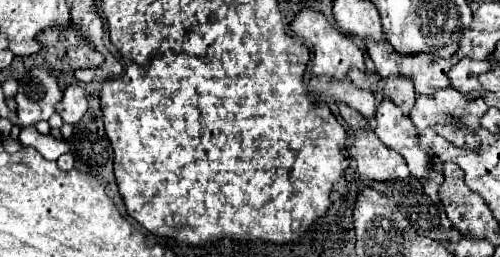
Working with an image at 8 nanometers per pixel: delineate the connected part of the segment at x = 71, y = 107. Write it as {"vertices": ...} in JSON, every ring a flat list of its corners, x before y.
{"vertices":[[71,84,65,88,61,102,57,104,57,114,63,118,67,124,77,124,83,114,87,112,87,96,79,84]]}

